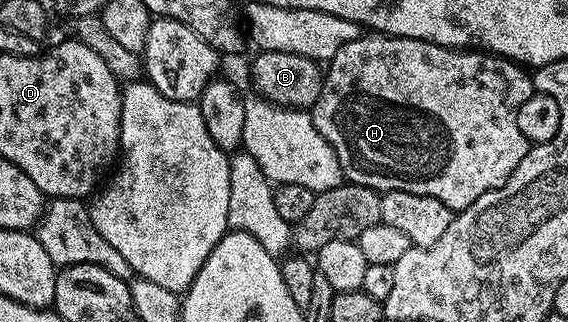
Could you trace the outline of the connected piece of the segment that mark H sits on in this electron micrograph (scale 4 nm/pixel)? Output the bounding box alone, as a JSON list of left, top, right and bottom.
[310,34,533,213]

